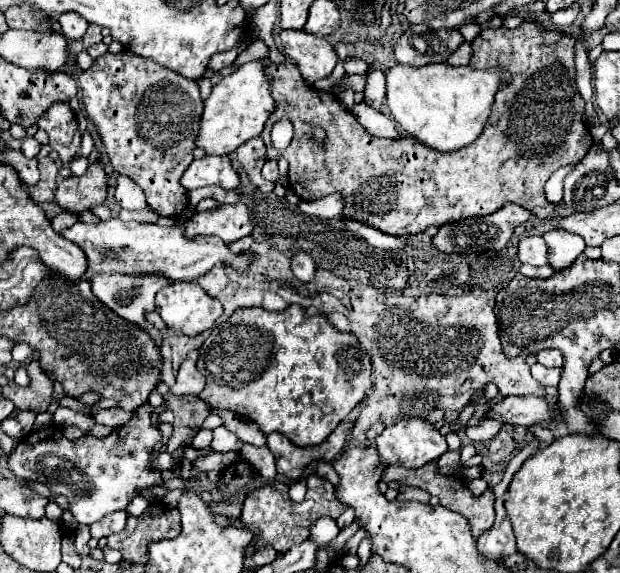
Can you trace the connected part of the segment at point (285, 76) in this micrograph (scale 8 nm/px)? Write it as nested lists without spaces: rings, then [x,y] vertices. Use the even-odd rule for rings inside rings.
[[[526,22],[524,26],[520,26],[520,28],[516,28],[516,30],[508,30],[508,28],[504,28],[504,26],[502,26],[502,28],[488,28],[488,30],[482,30],[480,36],[472,42],[470,66],[472,66],[472,68],[480,68],[480,70],[504,68],[504,70],[512,76],[512,80],[510,80],[508,84],[504,84],[504,86],[496,92],[494,104],[492,104],[492,114],[488,116],[488,122],[486,122],[482,134],[480,134],[470,146],[466,146],[466,148],[462,148],[462,150],[458,150],[458,152],[452,152],[452,154],[434,152],[434,150],[428,150],[426,146],[420,146],[420,142],[416,142],[416,140],[410,138],[410,136],[408,136],[408,138],[400,138],[400,140],[388,140],[388,138],[376,138],[376,136],[368,134],[368,132],[360,126],[360,122],[354,118],[354,114],[352,114],[348,108],[344,108],[344,106],[340,104],[340,100],[338,100],[334,94],[316,90],[314,86],[310,86],[308,82],[304,82],[304,78],[300,76],[298,68],[296,68],[292,62],[270,64],[270,66],[266,66],[266,70],[264,70],[264,72],[268,74],[268,80],[270,80],[270,92],[272,92],[272,98],[274,98],[274,102],[276,102],[276,108],[274,108],[270,120],[266,122],[266,126],[264,126],[262,134],[260,134],[260,138],[262,138],[264,144],[266,144],[268,158],[286,158],[286,160],[288,160],[288,164],[290,164],[290,168],[288,168],[288,182],[290,182],[290,188],[294,190],[294,194],[296,194],[300,200],[312,202],[312,200],[318,200],[318,198],[324,198],[324,196],[330,196],[330,194],[338,192],[338,194],[342,196],[342,200],[344,200],[344,210],[342,210],[342,218],[344,218],[344,220],[358,220],[358,222],[364,222],[364,224],[368,224],[368,226],[372,226],[372,228],[376,228],[376,230],[380,230],[380,232],[384,232],[384,234],[392,234],[392,236],[412,236],[412,234],[424,232],[424,230],[430,228],[430,226],[440,228],[440,226],[444,226],[444,224],[448,224],[448,222],[458,222],[458,220],[472,218],[472,216],[486,216],[486,214],[492,214],[492,212],[496,212],[498,208],[502,208],[502,206],[508,204],[508,202],[514,202],[514,204],[520,204],[520,206],[528,208],[528,210],[530,210],[532,214],[536,214],[538,218],[548,218],[548,216],[556,210],[556,204],[548,202],[548,198],[546,198],[546,194],[544,194],[544,184],[548,182],[548,178],[552,176],[554,170],[558,170],[558,168],[562,168],[562,166],[566,166],[566,164],[580,162],[580,160],[588,154],[590,146],[594,144],[594,140],[592,140],[592,136],[590,136],[590,130],[588,130],[586,124],[582,122],[584,100],[582,100],[580,92],[576,90],[576,82],[574,82],[574,74],[576,74],[576,70],[574,70],[574,38],[572,38],[572,36],[564,36],[558,44],[546,46],[546,44],[542,42],[542,36],[540,36],[540,26],[534,24],[534,22]],[[284,116],[290,118],[292,124],[294,124],[294,138],[292,138],[292,146],[288,146],[286,150],[278,152],[278,150],[274,150],[272,144],[270,144],[270,128],[272,128],[274,122],[278,122],[278,120],[284,118]],[[316,126],[320,126],[320,128],[326,132],[326,140],[324,140],[324,142],[316,142],[316,138],[314,138],[314,134],[312,134],[312,130],[314,130]]]

